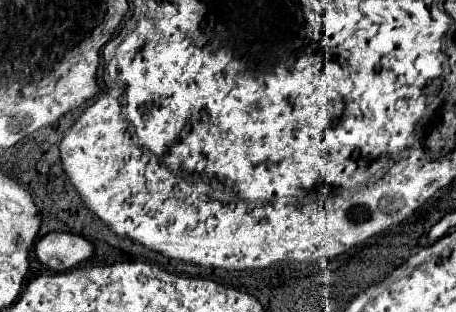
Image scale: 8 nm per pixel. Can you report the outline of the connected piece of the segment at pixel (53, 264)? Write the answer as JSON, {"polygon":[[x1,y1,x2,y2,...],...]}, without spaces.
{"polygon":[[50,232,42,236,34,248,38,262,54,272,64,272,94,254,94,246,82,236,66,232]]}

